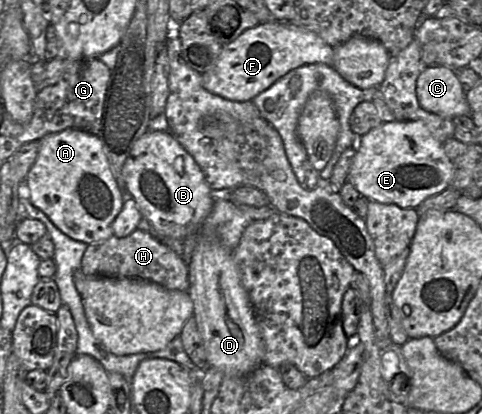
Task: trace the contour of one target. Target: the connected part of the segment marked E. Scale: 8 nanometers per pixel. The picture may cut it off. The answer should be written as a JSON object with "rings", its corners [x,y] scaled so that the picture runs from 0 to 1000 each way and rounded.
{"rings":[[[815,290],[793,295],[745,331],[745,355],[720,423],[726,440],[766,483],[815,490],[832,502],[865,502],[884,478],[934,452],[942,406],[927,379],[919,345],[905,336],[876,292]]]}

